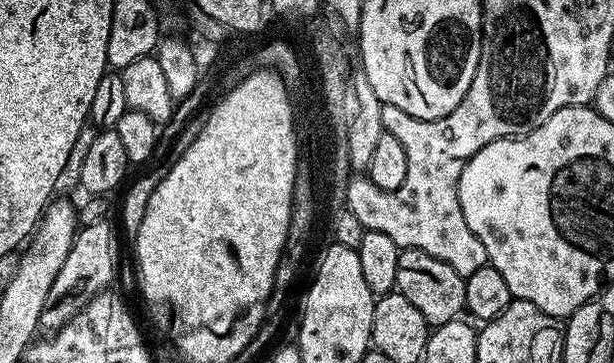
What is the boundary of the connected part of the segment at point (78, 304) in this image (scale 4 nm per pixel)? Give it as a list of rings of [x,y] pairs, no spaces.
[[[110,220],[89,223],[76,232],[73,247],[69,247],[69,255],[65,255],[65,263],[61,263],[61,271],[57,271],[53,287],[49,287],[49,297],[45,299],[39,316],[39,328],[44,334],[58,333],[69,319],[83,312],[93,298],[100,296],[106,290],[103,288],[114,279],[115,268],[119,265],[119,237],[111,224]]]

